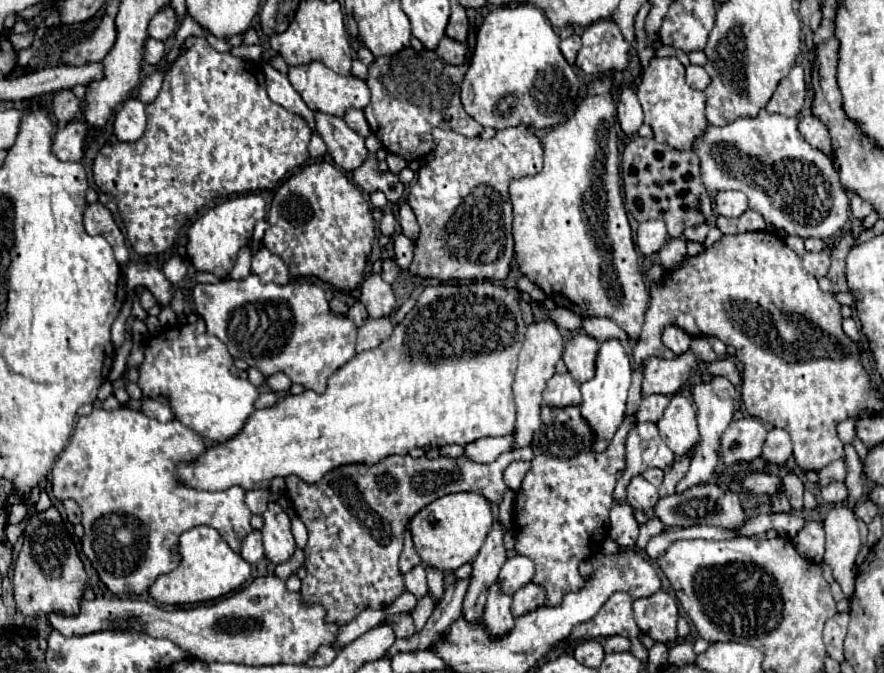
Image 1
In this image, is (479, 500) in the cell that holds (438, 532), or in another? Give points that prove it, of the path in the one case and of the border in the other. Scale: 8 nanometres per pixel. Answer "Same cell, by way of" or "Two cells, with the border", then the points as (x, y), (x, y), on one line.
Same cell, by way of (465, 520)

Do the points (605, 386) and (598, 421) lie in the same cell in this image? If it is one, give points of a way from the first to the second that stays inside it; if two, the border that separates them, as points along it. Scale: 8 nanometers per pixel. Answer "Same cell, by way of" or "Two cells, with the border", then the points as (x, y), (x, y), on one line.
Same cell, by way of (608, 417)

